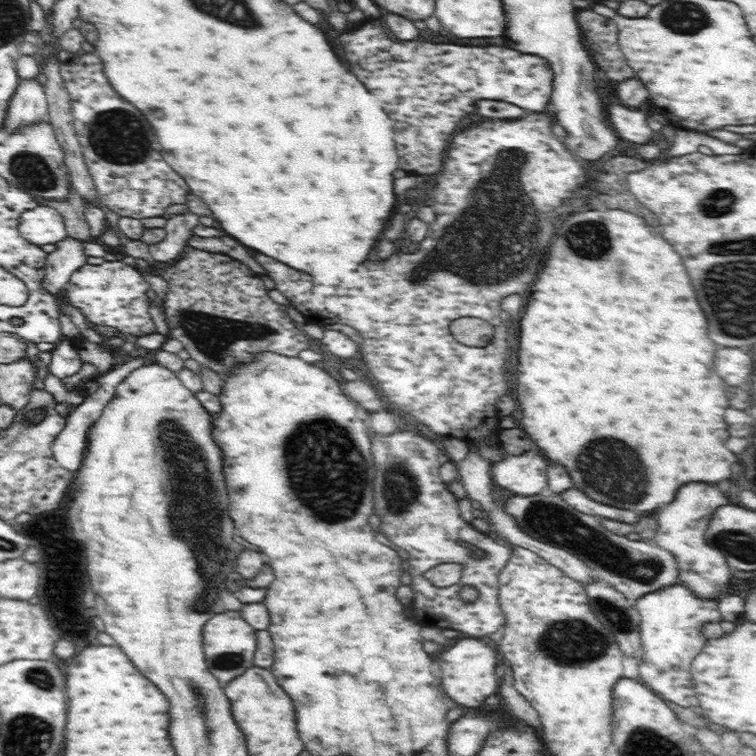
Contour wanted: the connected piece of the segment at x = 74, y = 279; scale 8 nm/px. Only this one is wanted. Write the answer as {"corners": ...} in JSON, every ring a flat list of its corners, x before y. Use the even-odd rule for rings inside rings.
{"corners":[[121,260,105,261,100,265,86,263,72,273,70,282,65,286,68,302,79,308,88,322,116,328,123,334,122,337,126,334,139,337,156,332,154,321,148,313,150,301,146,292,149,288,150,284,139,271]]}

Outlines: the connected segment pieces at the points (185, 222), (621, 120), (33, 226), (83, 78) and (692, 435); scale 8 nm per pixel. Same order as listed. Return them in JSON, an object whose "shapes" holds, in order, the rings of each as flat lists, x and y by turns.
{"shapes":[[[190,210,173,214,163,228,166,231,165,238,156,244,148,245,152,258,158,262,174,262,186,248,198,224,199,216]],[[610,104,608,106,608,116,612,126,618,130,617,134,624,140,630,140,638,144,652,142,654,130,648,126,650,116,654,114,650,108,648,110,636,110,624,107,621,104]],[[42,203,19,216,18,231,22,238,37,247,56,244,68,236,63,216,55,208]],[[87,53,64,62,60,66,60,74,64,85,68,89,71,113,74,117,73,127,81,144,82,154,88,173,92,177,101,204,116,212,118,216,144,219,162,216,164,209,171,204,186,204,187,196,191,195,187,181,180,176,166,162,156,148,160,148,152,126,142,116,138,108,126,102,110,84,104,74,102,59,97,53]],[[588,210,570,216,556,230,552,244,548,248,548,260,542,274,536,278,524,316,520,320,520,358,516,372,516,400,522,410,522,430,536,442,540,452,549,462,562,465,573,486,582,490,592,500,632,510,639,515,654,514,658,506,670,504,680,486,688,482,708,482,718,484,732,479,732,464,738,460,728,448,728,430,724,424,724,408,730,406,726,396,726,384,718,378,712,368,716,344,708,338,708,322,696,300,696,292,690,284,682,258,674,248,648,226,642,218,622,212,622,210]]]}

